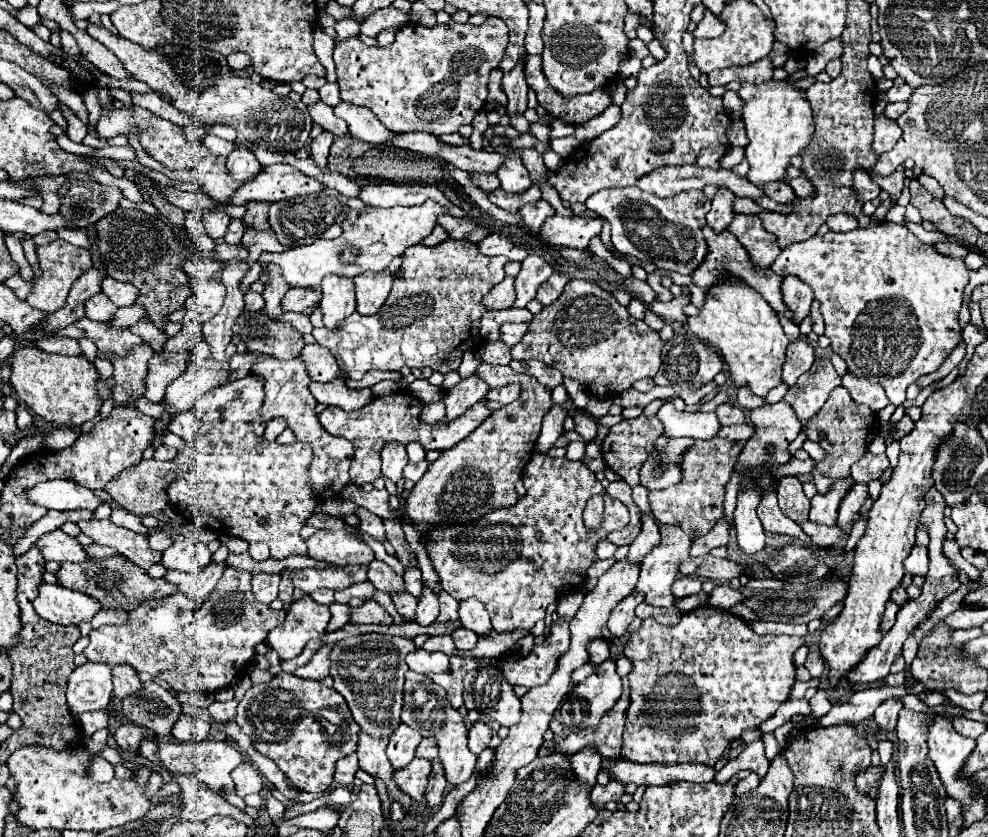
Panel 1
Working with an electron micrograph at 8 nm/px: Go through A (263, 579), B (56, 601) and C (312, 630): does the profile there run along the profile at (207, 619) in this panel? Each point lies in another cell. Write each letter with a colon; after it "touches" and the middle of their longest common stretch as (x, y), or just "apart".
A: touches (253, 594)
B: touches (95, 614)
C: touches (275, 626)

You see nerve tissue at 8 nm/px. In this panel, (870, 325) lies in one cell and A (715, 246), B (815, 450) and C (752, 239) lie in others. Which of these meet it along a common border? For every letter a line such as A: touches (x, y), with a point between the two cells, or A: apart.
A: touches (776, 272)
B: apart
C: touches (775, 257)

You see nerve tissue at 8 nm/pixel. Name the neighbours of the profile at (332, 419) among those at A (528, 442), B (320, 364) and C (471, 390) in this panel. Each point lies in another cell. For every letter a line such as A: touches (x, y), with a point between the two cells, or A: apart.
A: touches (468, 434)
B: apart
C: touches (462, 412)

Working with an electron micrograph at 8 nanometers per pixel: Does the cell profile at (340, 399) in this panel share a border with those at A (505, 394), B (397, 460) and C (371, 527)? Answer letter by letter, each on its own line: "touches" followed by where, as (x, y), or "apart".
A: apart
B: apart
C: apart

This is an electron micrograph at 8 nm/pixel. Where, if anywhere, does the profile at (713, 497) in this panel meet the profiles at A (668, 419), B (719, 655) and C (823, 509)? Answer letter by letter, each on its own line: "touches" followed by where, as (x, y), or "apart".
A: touches (707, 438)
B: apart
C: apart

